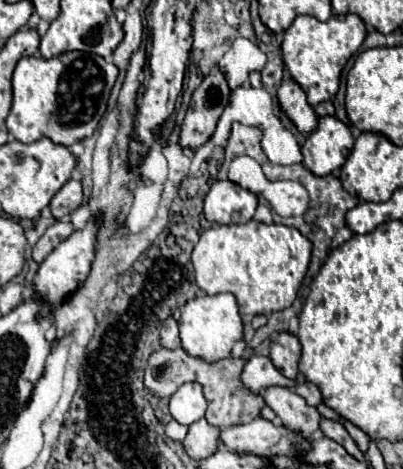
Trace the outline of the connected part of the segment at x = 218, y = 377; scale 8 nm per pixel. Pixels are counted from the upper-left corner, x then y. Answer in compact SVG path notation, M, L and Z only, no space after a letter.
M182 347L170 351L170 349L160 349L150 355L146 371L144 371L144 385L150 389L152 395L156 397L170 397L176 393L176 389L188 381L196 381L204 389L204 397L208 401L206 409L206 421L218 429L230 427L230 425L240 425L240 423L250 423L252 419L260 417L262 407L266 405L262 401L260 393L252 393L250 389L244 389L240 381L240 373L244 367L244 359L222 359L218 363L206 363L198 357L190 357Z

